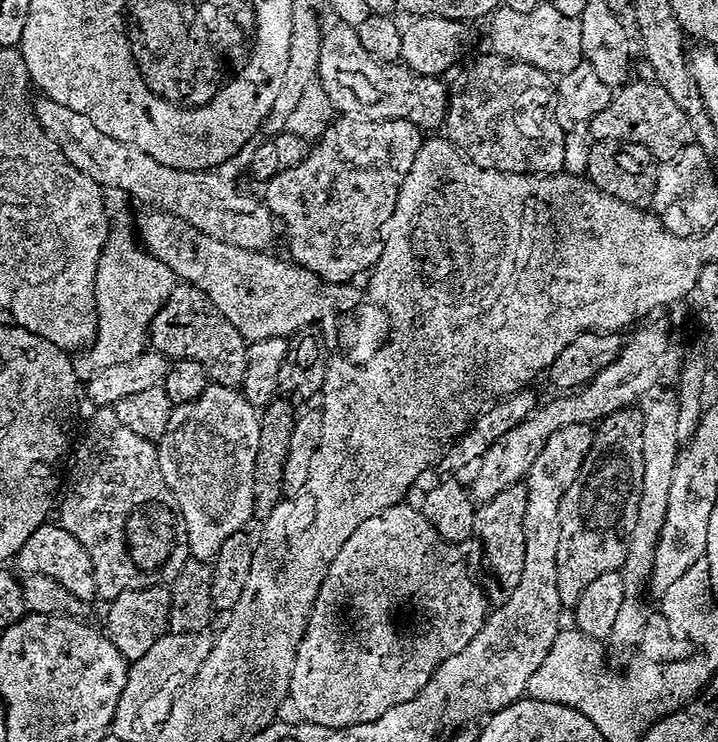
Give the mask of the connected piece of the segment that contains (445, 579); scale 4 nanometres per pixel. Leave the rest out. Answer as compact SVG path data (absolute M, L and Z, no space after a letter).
M393 506L382 510L378 516L371 516L362 522L358 522L346 534L338 554L326 566L324 579L318 582L316 593L306 612L304 625L300 631L300 641L294 654L292 663L291 688L298 694L302 694L302 702L310 713L317 712L320 718L355 718L357 716L378 716L381 712L389 712L396 704L410 699L415 692L430 678L430 672L434 670L442 658L454 654L469 638L473 636L486 623L484 616L484 600L480 597L480 588L468 569L468 560L459 552L457 545L447 540L441 532L437 532L434 525L428 523L428 515L423 507L404 508L405 506Z

